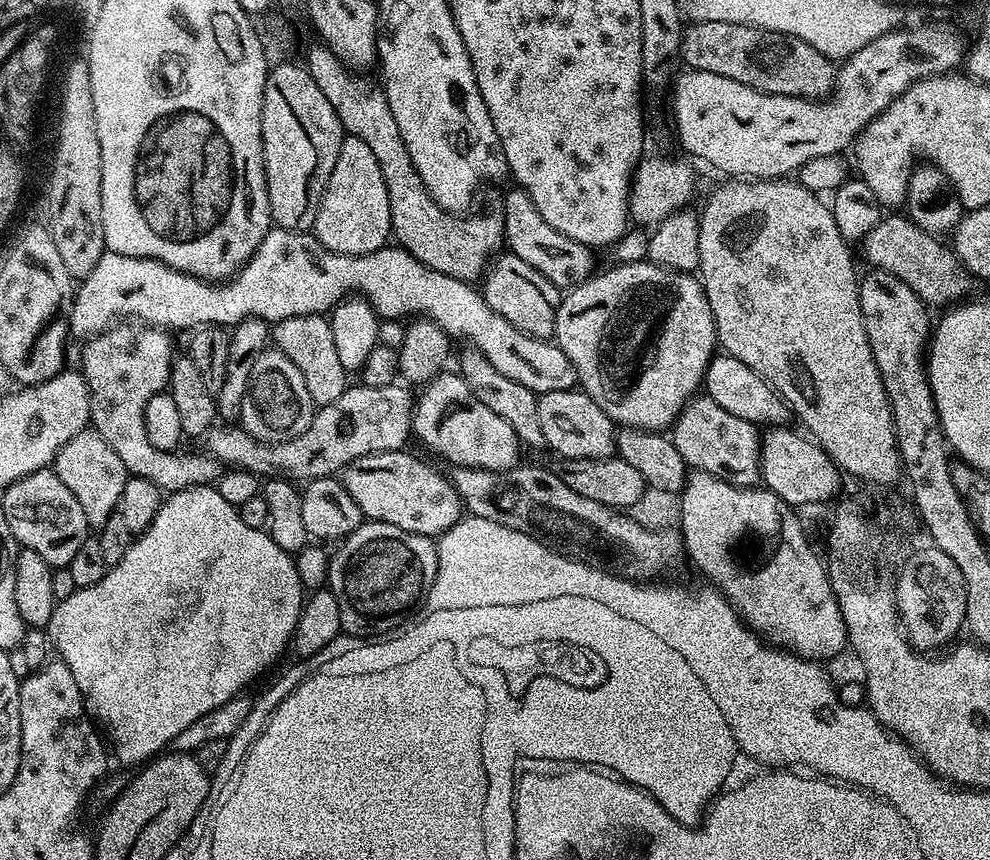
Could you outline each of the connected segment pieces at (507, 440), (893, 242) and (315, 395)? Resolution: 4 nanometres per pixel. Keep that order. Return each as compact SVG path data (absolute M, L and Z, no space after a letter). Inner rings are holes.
M445 370L435 376L419 389L414 400L412 410L412 431L415 439L420 439L428 448L433 448L444 460L449 460L449 465L457 468L481 468L504 472L508 468L515 468L521 463L520 452L522 445L520 439L510 430L510 425L503 418L498 418L494 410L489 410L466 386L466 382L455 371Z
M888 214L880 219L878 226L862 241L864 256L873 269L889 271L906 282L928 306L944 304L952 306L969 295L974 277L966 265L956 257L956 253L943 239L922 230L904 214ZM900 215L900 216L896 216ZM965 295L965 296L964 296Z
M306 314L305 316L277 320L271 325L270 340L279 352L286 354L286 358L290 358L290 362L294 362L294 366L298 366L298 370L302 370L302 378L306 382L306 390L310 390L313 405L319 406L335 402L338 398L342 398L344 391L350 387L350 373L346 371L338 358L338 350L334 347L332 326L327 315Z

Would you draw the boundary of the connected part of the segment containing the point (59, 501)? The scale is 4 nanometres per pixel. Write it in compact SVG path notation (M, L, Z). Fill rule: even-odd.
M55 471L32 472L26 478L9 484L3 489L2 496L2 510L17 545L34 550L34 554L38 554L38 558L45 560L53 570L68 567L70 558L74 558L78 551L78 546L82 546L82 542L89 539L90 529L86 514L82 514L78 498L74 498L74 494L66 490L62 478L58 478Z

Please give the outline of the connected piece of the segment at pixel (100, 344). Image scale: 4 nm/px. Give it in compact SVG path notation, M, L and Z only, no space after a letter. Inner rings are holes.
M120 322L83 345L79 364L90 394L91 427L110 442L114 454L122 458L129 474L154 482L164 494L203 484L212 486L222 475L220 461L211 454L194 456L188 452L182 454L184 451L180 450L163 452L146 438L146 402L167 389L172 369L174 351L168 336L171 335L165 329L153 328L143 322Z

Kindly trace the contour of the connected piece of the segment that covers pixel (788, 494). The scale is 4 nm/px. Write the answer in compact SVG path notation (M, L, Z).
M772 426L763 433L760 442L760 475L763 487L778 494L793 506L820 504L840 492L842 473L823 448L807 435L798 433L792 426Z

